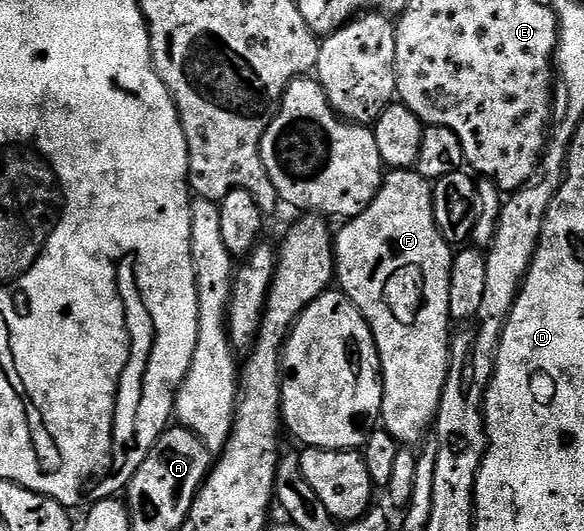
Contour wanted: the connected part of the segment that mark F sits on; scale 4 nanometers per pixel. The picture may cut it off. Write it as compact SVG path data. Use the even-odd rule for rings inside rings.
M393 169L380 182L375 199L366 211L345 220L334 237L335 280L366 319L380 356L384 398L380 408L382 428L404 447L416 447L425 440L424 428L436 420L442 391L448 378L450 352L450 267L453 246L441 235L432 206L433 182L412 169Z

